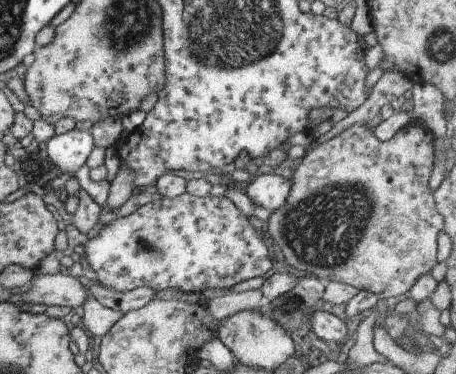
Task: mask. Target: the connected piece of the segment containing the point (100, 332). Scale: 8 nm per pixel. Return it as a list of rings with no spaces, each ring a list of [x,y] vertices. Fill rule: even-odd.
[[[87,291],[87,301],[82,305],[81,323],[89,339],[100,339],[124,315],[120,310],[102,306]]]

